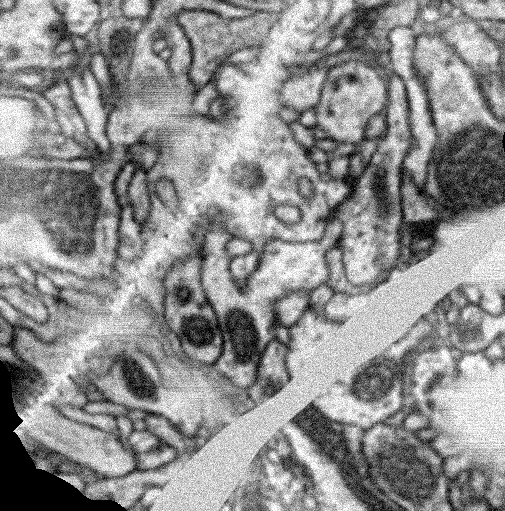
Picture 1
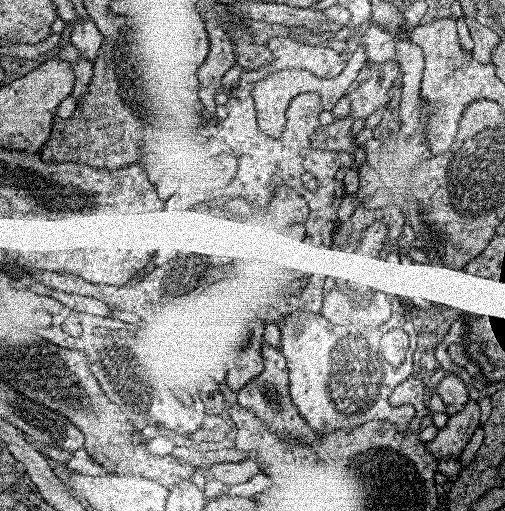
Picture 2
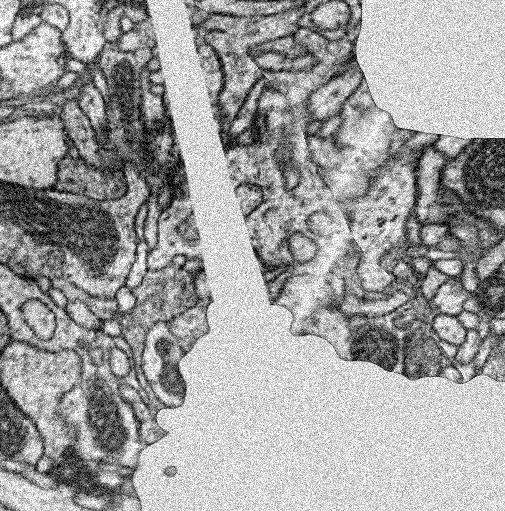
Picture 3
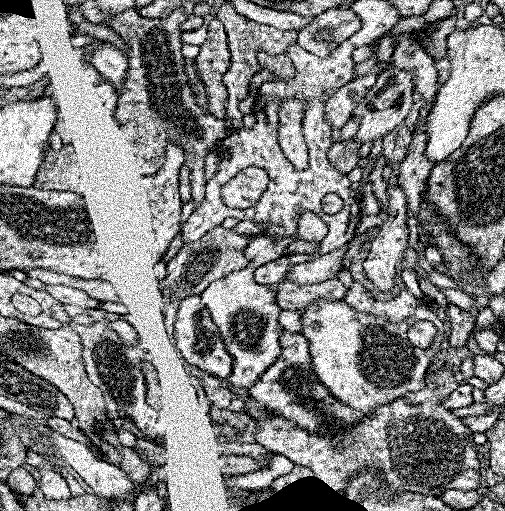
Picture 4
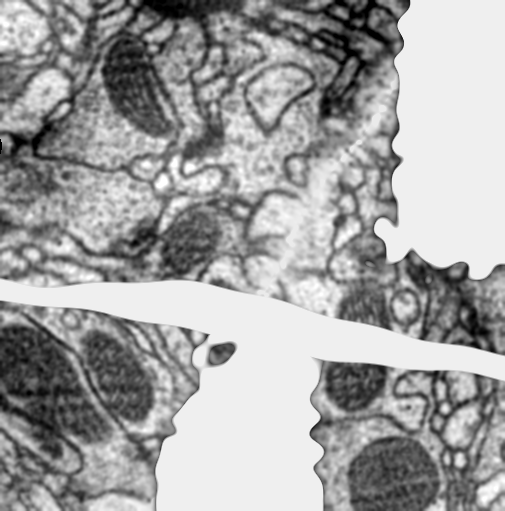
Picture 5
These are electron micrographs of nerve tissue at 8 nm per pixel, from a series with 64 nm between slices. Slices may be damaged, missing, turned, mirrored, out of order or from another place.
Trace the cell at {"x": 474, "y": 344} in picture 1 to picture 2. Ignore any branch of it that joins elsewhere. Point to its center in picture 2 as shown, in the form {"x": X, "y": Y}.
{"x": 457, "y": 352}

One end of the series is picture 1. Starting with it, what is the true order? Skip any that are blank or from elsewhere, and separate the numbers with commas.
1, 3, 4, 2, 5

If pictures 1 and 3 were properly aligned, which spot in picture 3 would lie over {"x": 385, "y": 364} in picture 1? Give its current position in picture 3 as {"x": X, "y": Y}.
{"x": 377, "y": 343}

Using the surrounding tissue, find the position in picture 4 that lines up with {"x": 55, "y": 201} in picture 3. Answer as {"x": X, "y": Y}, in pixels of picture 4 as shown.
{"x": 41, "y": 202}

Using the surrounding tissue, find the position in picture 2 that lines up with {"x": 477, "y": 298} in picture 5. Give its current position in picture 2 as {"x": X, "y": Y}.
{"x": 467, "y": 333}

